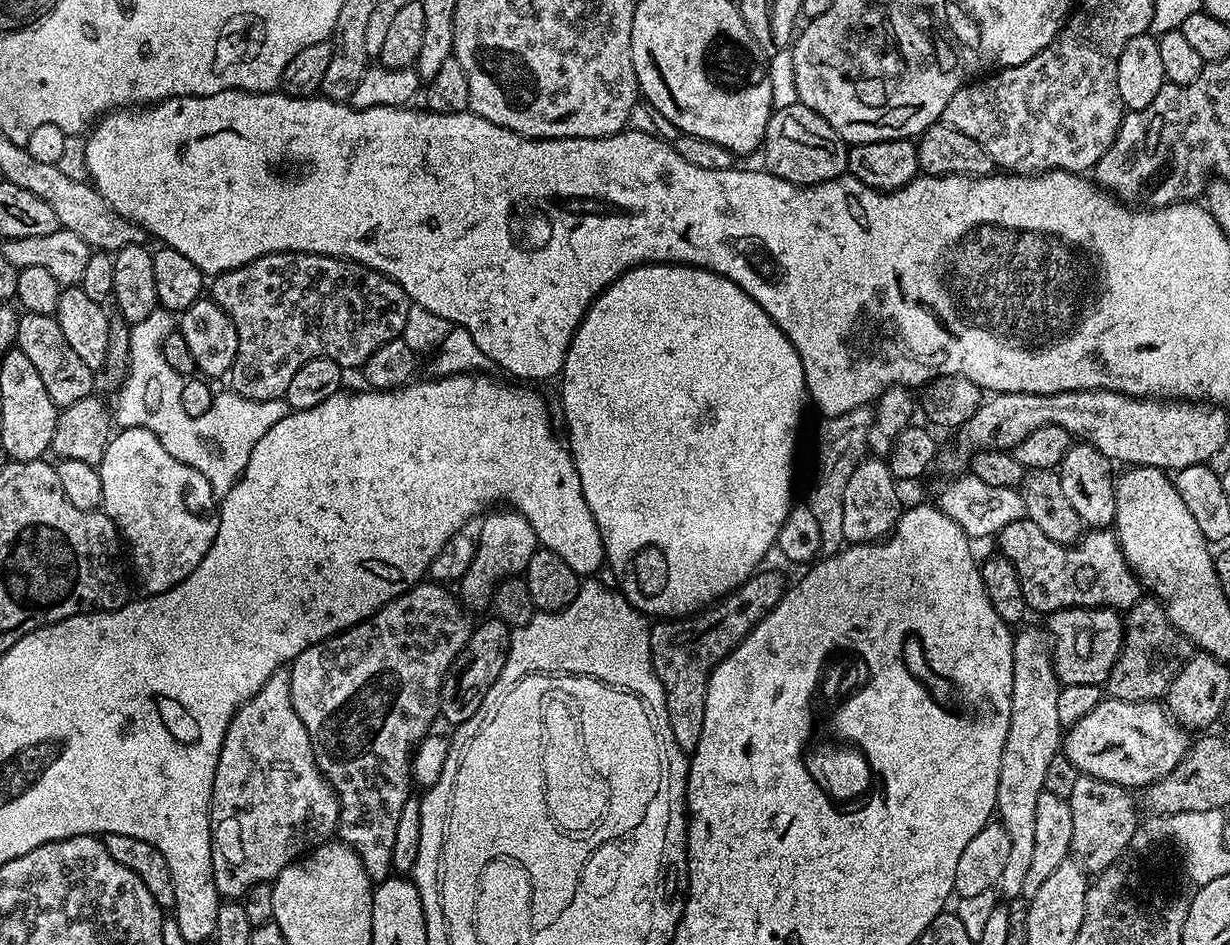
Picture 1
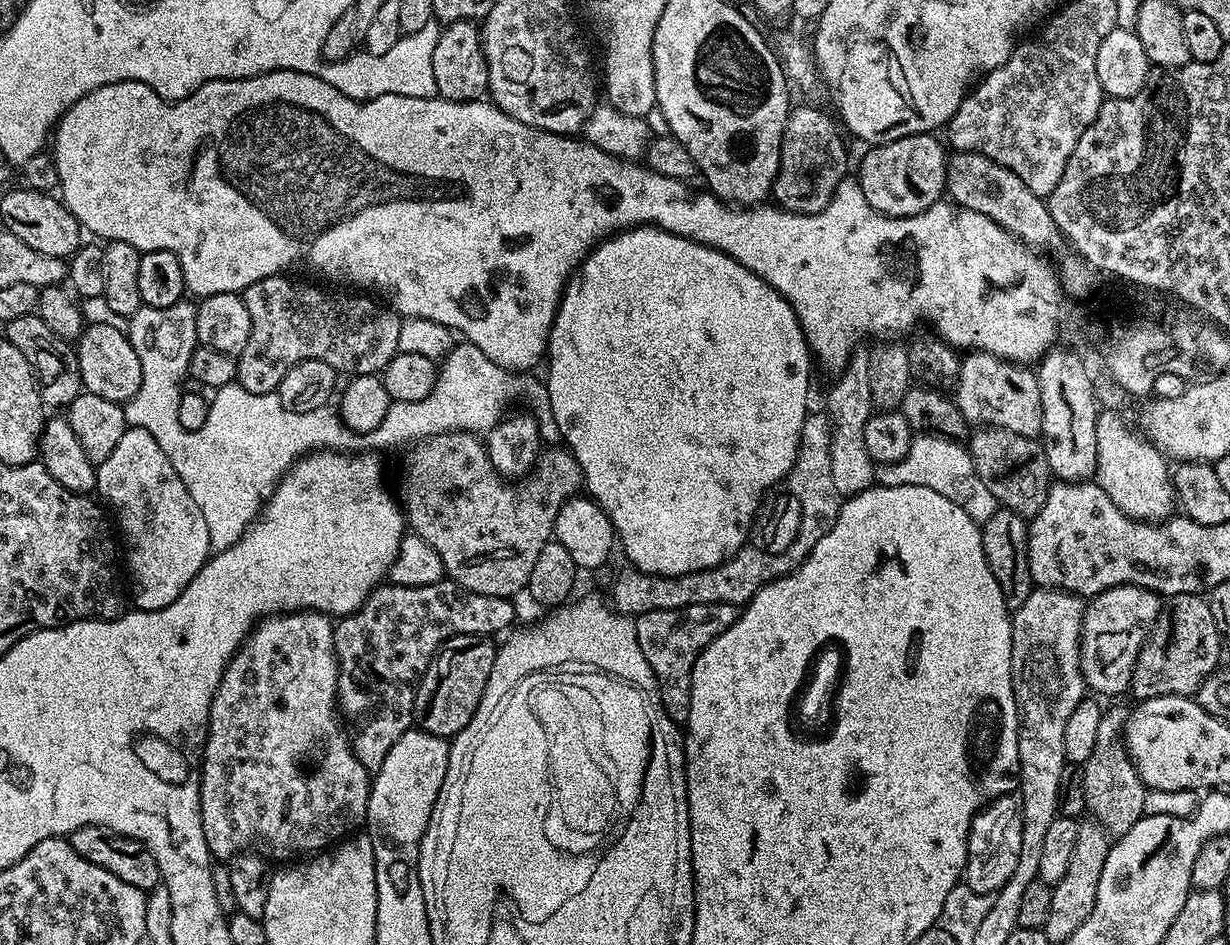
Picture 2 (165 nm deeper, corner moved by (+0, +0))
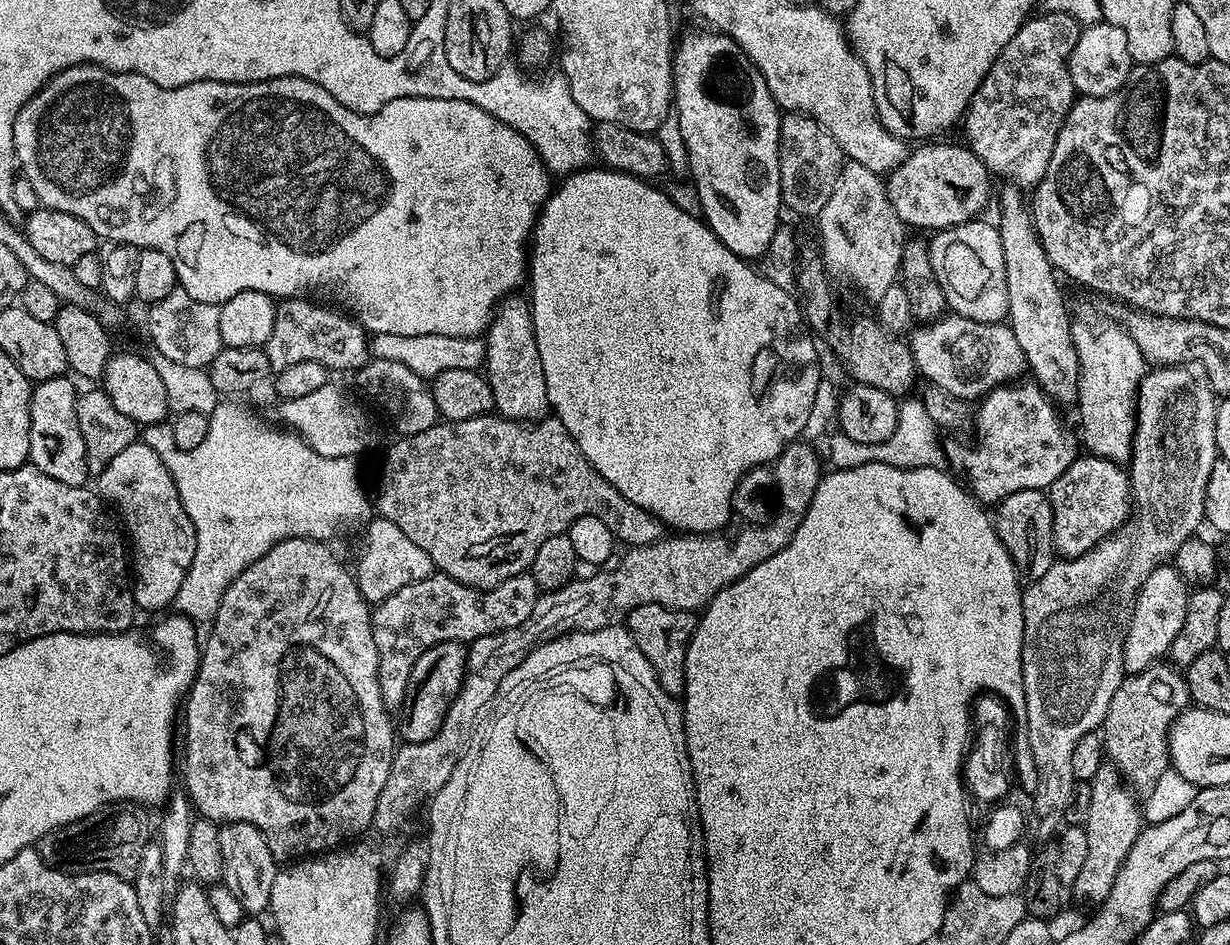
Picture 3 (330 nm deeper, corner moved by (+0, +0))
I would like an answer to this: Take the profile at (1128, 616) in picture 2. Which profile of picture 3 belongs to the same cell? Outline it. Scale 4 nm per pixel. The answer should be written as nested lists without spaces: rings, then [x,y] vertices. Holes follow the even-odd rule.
[[[1171,563],[1161,564],[1144,579],[1144,585],[1136,595],[1132,621],[1128,623],[1128,635],[1124,638],[1125,673],[1146,670],[1150,665],[1163,661],[1171,653],[1174,638],[1178,638],[1182,622],[1186,622],[1189,595],[1189,585]]]

